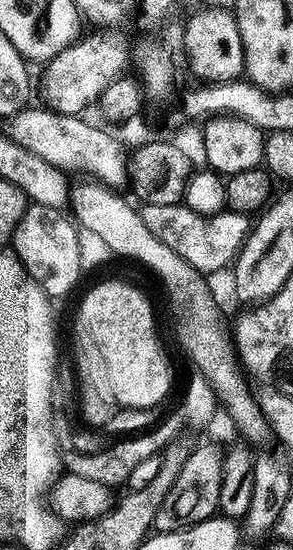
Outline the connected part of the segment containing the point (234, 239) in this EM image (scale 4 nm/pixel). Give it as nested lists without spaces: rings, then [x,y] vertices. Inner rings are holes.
[[[145,203],[140,206],[139,212],[143,223],[147,223],[147,231],[151,231],[159,243],[167,243],[175,255],[185,259],[191,267],[197,268],[204,275],[212,275],[220,269],[228,270],[241,252],[251,228],[250,218],[246,214],[222,211],[208,217],[191,211],[191,207],[183,203],[165,206]]]

